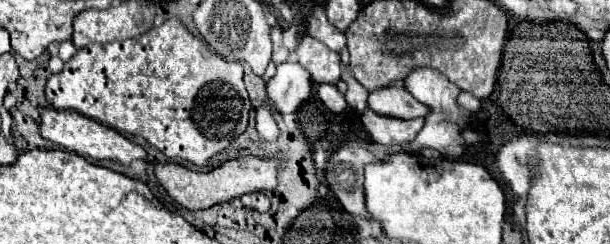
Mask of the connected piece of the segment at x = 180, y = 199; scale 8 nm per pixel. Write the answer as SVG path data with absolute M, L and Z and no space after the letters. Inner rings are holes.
M244 156L244 158L234 158L224 162L222 166L202 174L188 170L180 164L158 164L154 168L156 180L162 184L162 188L170 194L172 200L176 200L180 206L188 210L200 210L200 208L210 208L220 202L228 202L236 196L256 192L256 190L272 190L276 186L276 160L264 160L256 156Z

